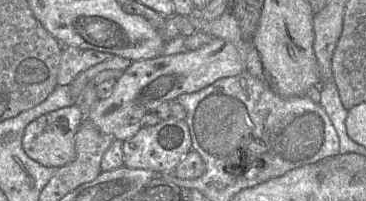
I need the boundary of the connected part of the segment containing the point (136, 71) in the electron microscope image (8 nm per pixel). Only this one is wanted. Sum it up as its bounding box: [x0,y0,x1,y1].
[85,38,245,141]

